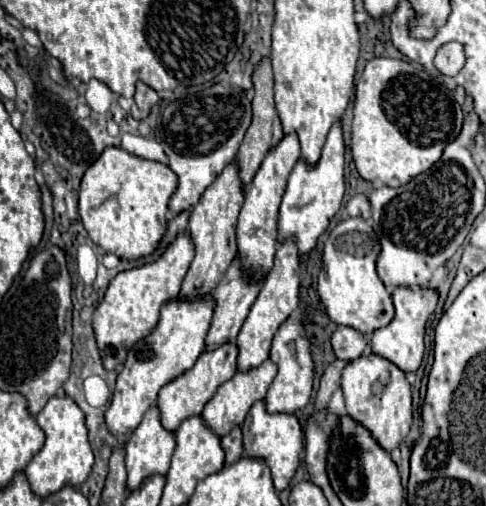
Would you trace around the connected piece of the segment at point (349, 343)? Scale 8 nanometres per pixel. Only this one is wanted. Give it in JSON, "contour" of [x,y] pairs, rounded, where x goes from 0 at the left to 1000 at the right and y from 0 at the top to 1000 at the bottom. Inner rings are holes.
{"contour":[[[695,646],[683,658],[683,690],[695,709],[724,713],[749,698],[749,666],[724,646]]]}

